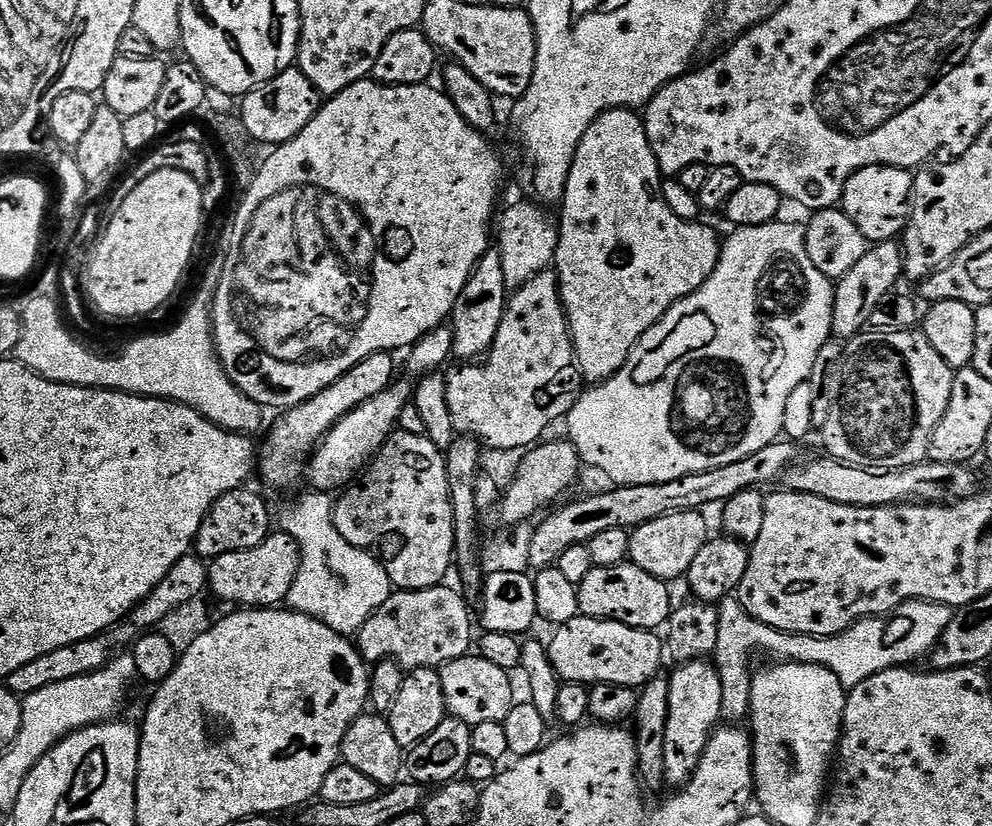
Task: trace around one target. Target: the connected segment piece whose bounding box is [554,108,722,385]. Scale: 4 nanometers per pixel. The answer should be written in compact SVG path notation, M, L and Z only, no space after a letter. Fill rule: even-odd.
M615 108L606 110L594 122L590 122L590 130L582 134L578 142L578 150L572 159L570 166L570 178L566 178L566 190L564 191L564 202L559 205L558 216L559 236L557 238L557 250L554 261L554 271L560 290L560 300L564 303L564 316L568 320L568 333L572 336L572 349L576 355L576 367L580 370L580 375L585 381L593 385L603 384L609 380L615 372L622 370L630 350L654 326L672 309L682 298L694 294L704 285L706 278L716 269L716 263L720 257L722 247L721 237L716 237L716 232L712 228L707 228L704 222L695 220L683 220L666 206L664 197L664 186L662 183L662 173L658 162L654 158L654 150L650 150L650 142L646 138L644 122L639 111L631 108Z

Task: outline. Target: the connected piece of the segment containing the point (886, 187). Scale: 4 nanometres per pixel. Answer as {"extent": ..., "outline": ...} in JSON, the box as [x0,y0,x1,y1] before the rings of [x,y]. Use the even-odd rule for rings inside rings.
{"extent":[840,166,913,244],"outline":[[[866,166],[846,182],[840,199],[842,210],[872,244],[884,244],[888,240],[896,240],[908,225],[912,178],[913,173],[906,168]]]}

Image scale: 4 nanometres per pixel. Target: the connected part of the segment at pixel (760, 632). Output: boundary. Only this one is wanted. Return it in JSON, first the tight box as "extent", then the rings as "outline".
{"extent":[714,595,953,722],"outline":[[[735,595],[721,600],[718,605],[718,646],[714,653],[714,663],[718,670],[718,678],[722,680],[722,717],[725,721],[736,722],[740,716],[741,708],[748,703],[748,695],[752,693],[753,673],[748,672],[752,664],[752,652],[765,652],[780,662],[793,664],[813,664],[814,666],[826,666],[842,682],[845,690],[858,687],[866,678],[874,674],[884,672],[887,668],[898,668],[911,665],[911,660],[919,656],[927,657],[936,645],[941,643],[943,631],[952,620],[953,609],[947,604],[933,604],[931,600],[907,600],[905,604],[899,604],[892,612],[884,616],[868,616],[865,620],[857,620],[850,625],[845,632],[839,632],[837,636],[799,636],[793,632],[783,632],[777,628],[766,626],[766,622],[758,622],[740,605]]]}

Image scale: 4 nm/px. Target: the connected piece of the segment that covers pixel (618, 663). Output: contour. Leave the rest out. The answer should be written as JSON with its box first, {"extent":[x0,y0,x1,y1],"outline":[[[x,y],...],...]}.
{"extent":[547,616,665,690],"outline":[[[577,616],[555,629],[547,641],[548,657],[561,681],[569,684],[617,684],[639,690],[661,675],[665,667],[664,642],[655,631],[626,626],[613,620]]]}

